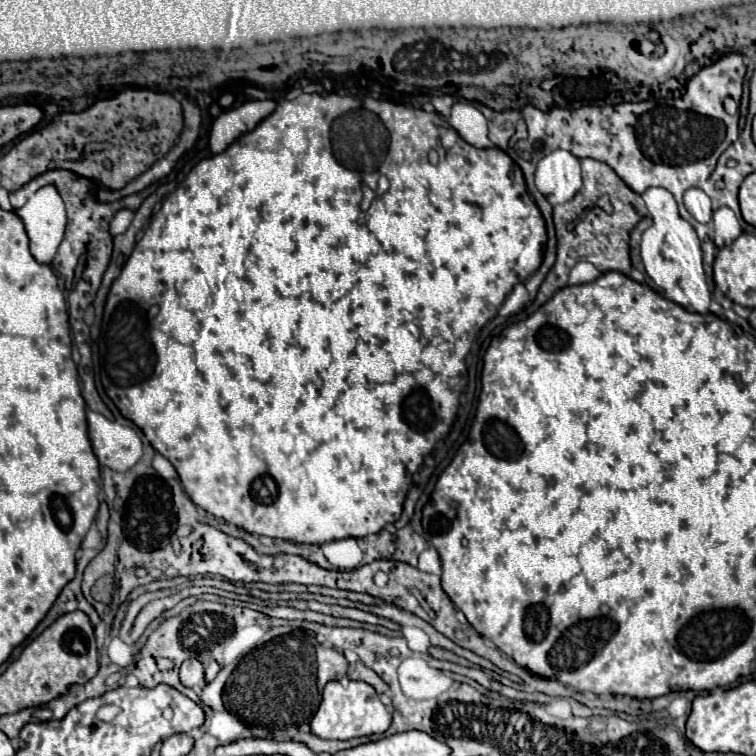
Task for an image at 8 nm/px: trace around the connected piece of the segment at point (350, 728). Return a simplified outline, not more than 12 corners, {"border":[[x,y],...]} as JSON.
{"border":[[331,681],[311,721],[321,739],[385,733],[391,713],[363,681]]}

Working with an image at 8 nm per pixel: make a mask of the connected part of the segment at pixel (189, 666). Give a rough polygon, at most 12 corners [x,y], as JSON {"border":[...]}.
{"border":[[197,659],[181,665],[179,679],[193,689],[203,683],[203,665]]}

